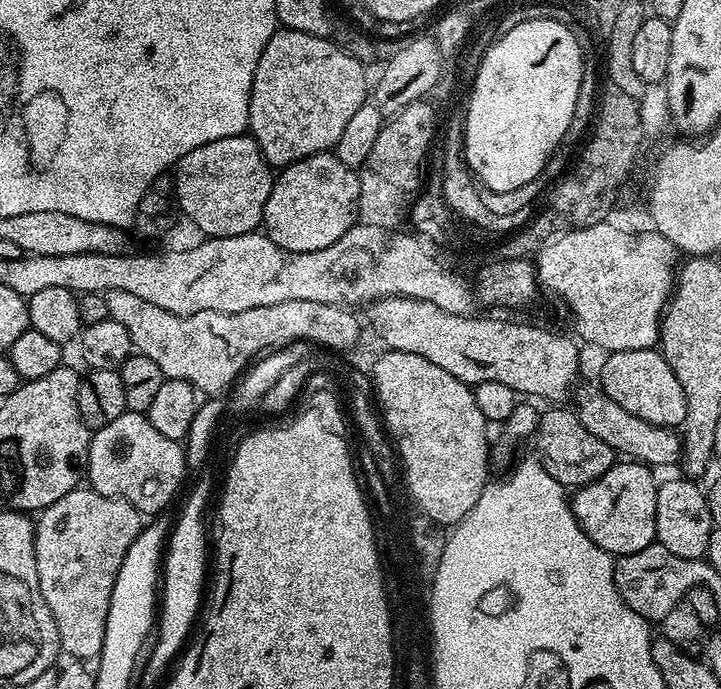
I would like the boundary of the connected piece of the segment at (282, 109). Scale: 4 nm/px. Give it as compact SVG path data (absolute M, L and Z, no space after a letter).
M281 27L272 35L254 70L248 132L273 169L286 168L302 158L335 149L338 138L342 138L342 129L346 127L346 122L350 122L351 116L358 111L358 106L369 99L370 80L368 84L364 72L365 65L344 52L331 39L302 34L286 27Z

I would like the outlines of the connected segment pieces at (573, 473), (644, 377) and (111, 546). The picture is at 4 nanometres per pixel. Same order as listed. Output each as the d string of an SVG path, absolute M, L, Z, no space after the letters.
M552 406L549 412L546 410L540 412L540 424L534 433L538 459L541 466L554 478L559 484L564 485L565 489L575 490L602 478L606 470L610 470L612 465L617 463L618 453L602 438L594 438L586 426L577 418L575 411L568 406Z
M656 348L609 352L603 357L604 365L600 368L599 387L622 410L632 416L650 422L656 428L671 428L683 425L686 418L686 394L674 378L674 370L664 361L663 355Z
M81 486L70 494L58 498L39 513L36 525L36 565L38 582L50 614L58 626L60 647L69 652L76 662L92 662L99 657L102 642L106 638L106 618L110 610L110 598L114 594L114 582L118 582L118 570L126 558L126 550L134 546L142 527L142 514L130 502L119 496L103 496L90 486Z

